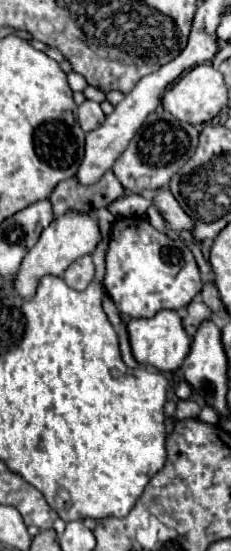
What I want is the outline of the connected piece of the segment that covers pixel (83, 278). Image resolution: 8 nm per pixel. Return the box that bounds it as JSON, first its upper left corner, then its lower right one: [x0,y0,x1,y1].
[63,256,95,290]

